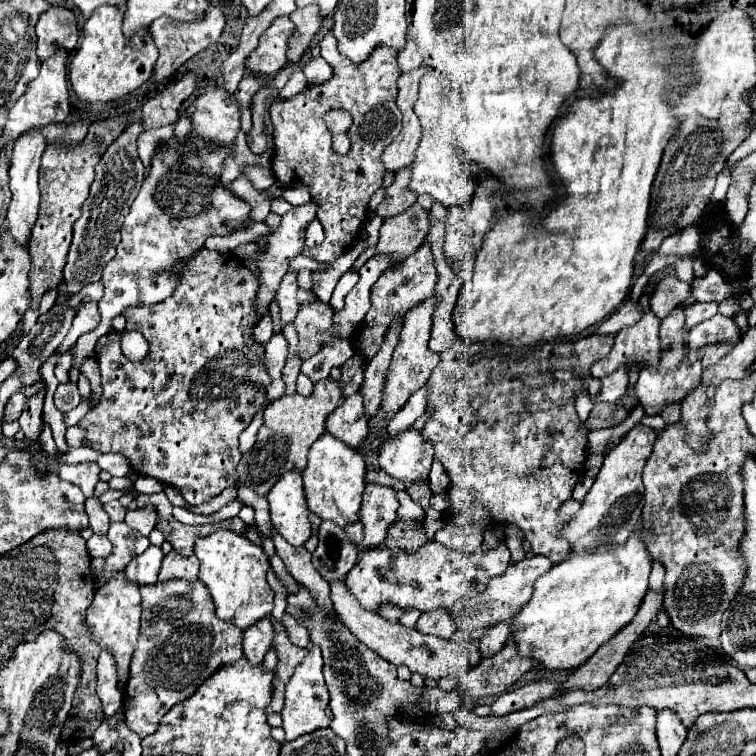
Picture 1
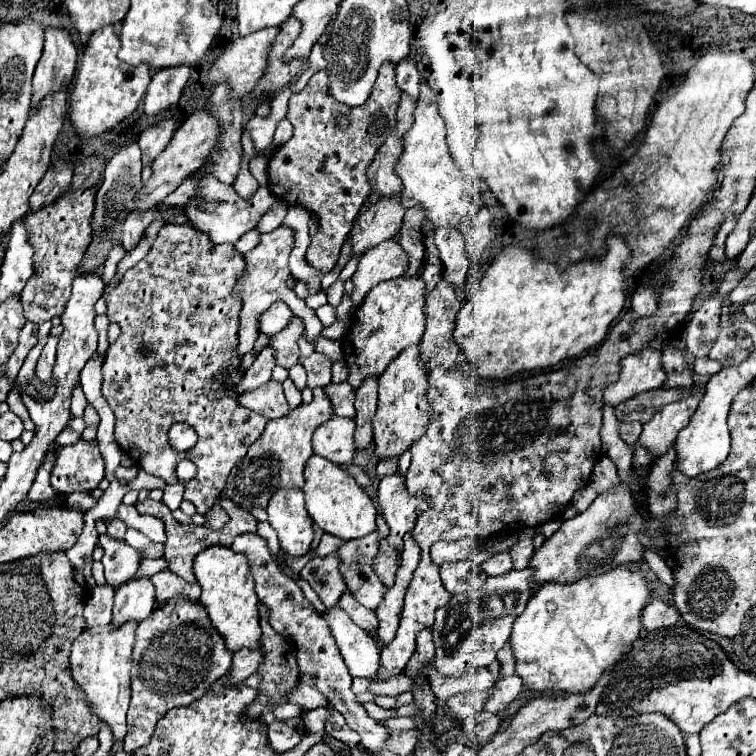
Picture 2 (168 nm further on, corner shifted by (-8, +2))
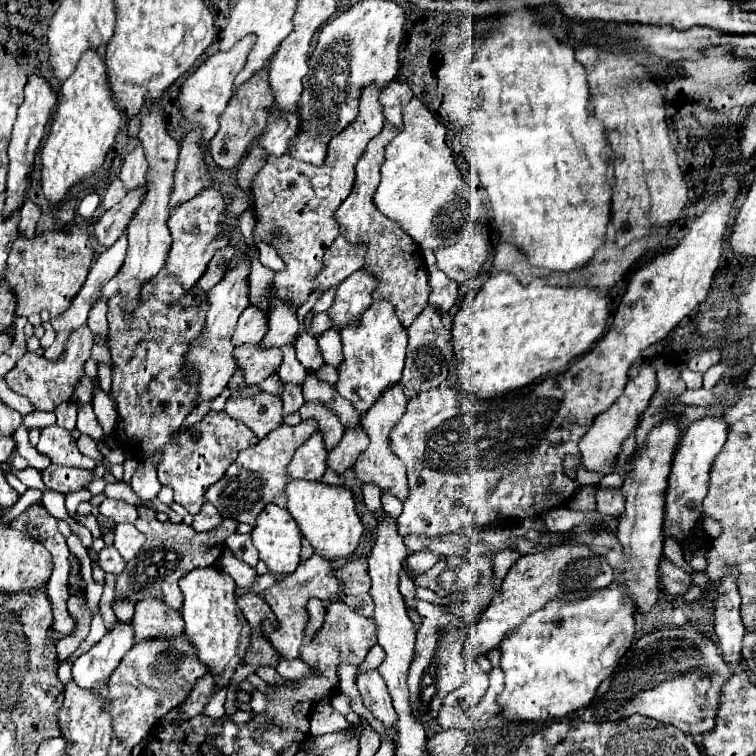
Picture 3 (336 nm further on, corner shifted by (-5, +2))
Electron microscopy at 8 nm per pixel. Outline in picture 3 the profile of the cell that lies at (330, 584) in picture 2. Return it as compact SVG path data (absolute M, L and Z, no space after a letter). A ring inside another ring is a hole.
M313 598L313 600L309 600L309 622L307 622L307 626L305 626L305 630L303 630L303 636L305 638L313 638L315 636L315 632L321 628L321 624L323 624L323 616L325 616L325 604L321 602L321 600L317 600L317 598Z

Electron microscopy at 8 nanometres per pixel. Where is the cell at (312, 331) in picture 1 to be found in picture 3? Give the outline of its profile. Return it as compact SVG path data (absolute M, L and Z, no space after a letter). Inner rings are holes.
M235 348L233 352L237 368L243 372L245 388L255 386L277 372L281 364L281 350L279 348Z

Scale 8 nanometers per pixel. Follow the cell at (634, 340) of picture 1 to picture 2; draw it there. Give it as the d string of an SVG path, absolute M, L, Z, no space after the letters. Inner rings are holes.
M644 346L634 354L620 360L620 376L604 390L604 402L616 406L638 392L660 388L666 382L662 368L662 352L652 346Z

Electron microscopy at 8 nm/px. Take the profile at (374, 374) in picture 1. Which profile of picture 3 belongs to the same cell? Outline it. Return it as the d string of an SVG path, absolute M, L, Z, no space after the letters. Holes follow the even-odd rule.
M357 428L357 432L345 432L337 448L329 452L327 466L333 468L337 474L343 474L347 468L351 468L357 460L357 456L365 450L367 436L363 434L363 428Z

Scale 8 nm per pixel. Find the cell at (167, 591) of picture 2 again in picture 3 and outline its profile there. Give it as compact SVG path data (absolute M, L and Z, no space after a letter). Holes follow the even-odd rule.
M143 600L135 606L133 616L133 630L135 642L153 640L153 638L175 638L183 634L183 620L179 612L173 612L171 608L165 608L161 600Z

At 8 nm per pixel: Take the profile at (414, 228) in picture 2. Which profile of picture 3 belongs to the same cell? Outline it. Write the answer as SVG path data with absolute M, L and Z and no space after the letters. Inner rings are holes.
M385 124L383 132L369 142L365 154L361 156L357 164L357 178L355 178L353 192L337 208L335 220L339 224L339 232L351 244L367 246L365 268L369 268L367 272L379 280L377 288L373 290L373 300L389 300L395 306L397 318L407 328L423 312L423 308L427 306L427 296L431 292L427 282L427 270L421 270L425 262L423 262L421 250L413 244L413 240L409 240L409 236L405 236L405 232L401 232L401 228L397 228L397 224L393 224L392 220L385 220L385 216L381 216L377 208L373 208L373 200L371 200L379 184L379 168L385 162L385 146L397 134L399 134L397 128L393 128L391 124Z

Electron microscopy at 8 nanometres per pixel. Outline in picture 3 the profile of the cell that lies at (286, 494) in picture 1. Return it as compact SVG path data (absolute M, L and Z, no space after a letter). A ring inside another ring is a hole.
M275 504L265 508L265 512L257 516L251 538L259 552L259 560L267 564L271 574L295 572L301 562L301 534L285 508L277 508Z

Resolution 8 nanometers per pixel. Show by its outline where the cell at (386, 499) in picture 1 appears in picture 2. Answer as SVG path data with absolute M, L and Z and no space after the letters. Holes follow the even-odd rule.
M374 530L364 538L346 542L338 550L338 556L342 560L340 572L346 578L348 590L356 596L356 600L360 600L360 604L368 606L370 610L378 610L384 594L388 592L386 584L372 568L372 562L378 554L378 544L378 530Z

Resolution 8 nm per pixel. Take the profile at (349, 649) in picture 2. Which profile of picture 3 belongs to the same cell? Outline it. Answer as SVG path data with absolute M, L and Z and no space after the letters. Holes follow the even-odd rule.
M377 670L365 672L361 676L357 676L357 688L361 692L363 704L365 708L383 722L385 726L385 734L389 736L389 740L393 742L393 746L397 748L395 742L395 722L397 722L397 714L393 710L393 704L389 700L389 692L385 688L385 682L381 680Z

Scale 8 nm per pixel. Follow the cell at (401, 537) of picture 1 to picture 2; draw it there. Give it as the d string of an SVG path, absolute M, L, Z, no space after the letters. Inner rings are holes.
M380 540L380 552L374 560L374 568L376 568L376 574L380 576L380 580L384 580L384 584L394 586L394 580L396 580L396 572L400 568L400 552L396 548L392 548L388 544L388 540Z

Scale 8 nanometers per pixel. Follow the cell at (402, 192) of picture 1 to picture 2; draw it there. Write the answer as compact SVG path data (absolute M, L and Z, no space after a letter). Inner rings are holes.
M402 192L386 196L372 204L366 214L358 218L350 236L352 236L352 256L362 254L376 244L392 238L402 228L402 218L406 208L402 206Z

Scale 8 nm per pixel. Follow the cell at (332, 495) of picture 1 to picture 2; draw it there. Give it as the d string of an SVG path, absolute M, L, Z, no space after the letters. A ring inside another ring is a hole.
M310 456L304 470L304 494L306 494L306 510L310 518L324 530L344 540L362 538L376 528L376 508L366 490L354 480L354 476L342 466L334 464L324 456Z

